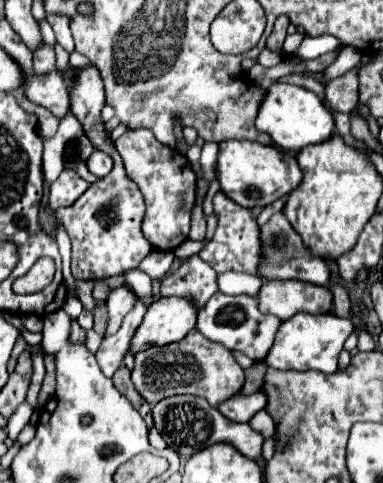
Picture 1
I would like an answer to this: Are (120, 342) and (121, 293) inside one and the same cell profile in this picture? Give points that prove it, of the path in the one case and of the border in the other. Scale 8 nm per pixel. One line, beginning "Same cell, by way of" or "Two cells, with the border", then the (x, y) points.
Two cells, with the border (104, 337), (108, 338), (108, 336), (116, 334), (124, 318), (135, 308), (137, 299)

